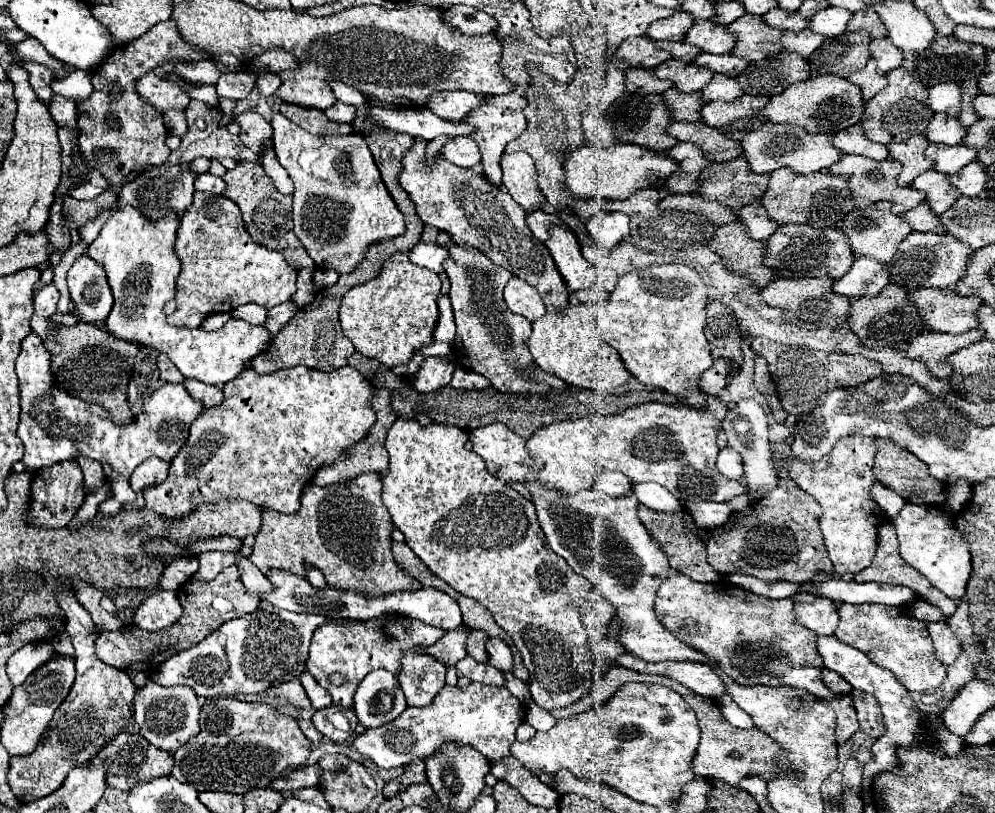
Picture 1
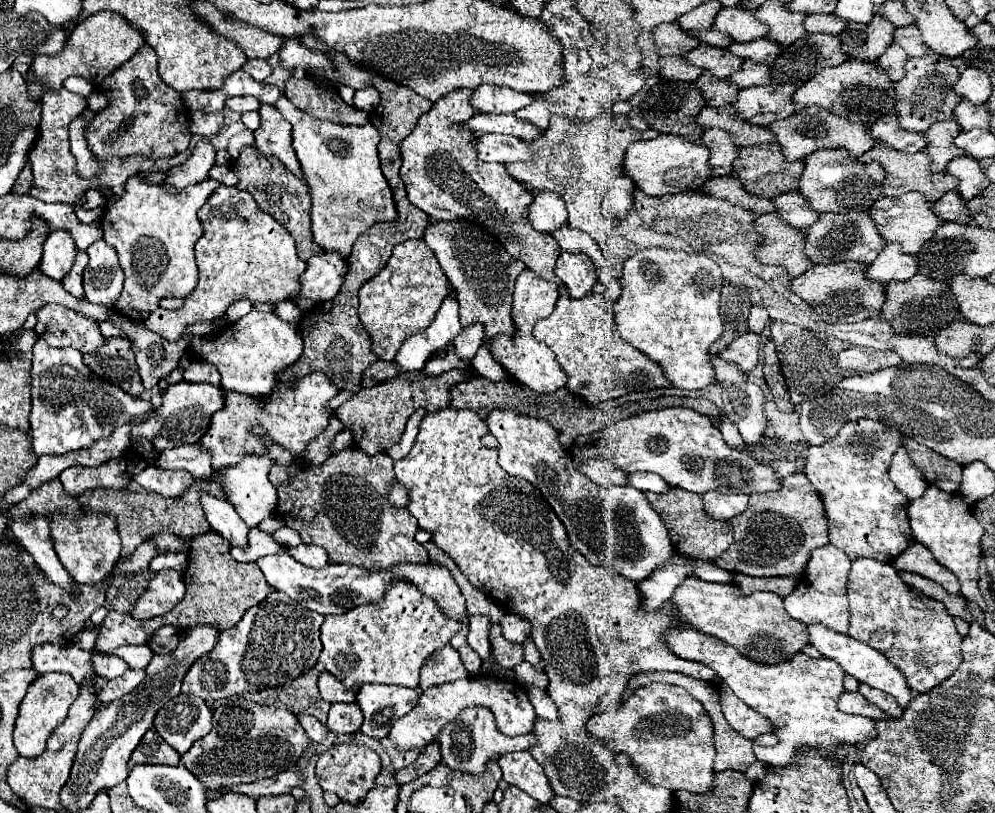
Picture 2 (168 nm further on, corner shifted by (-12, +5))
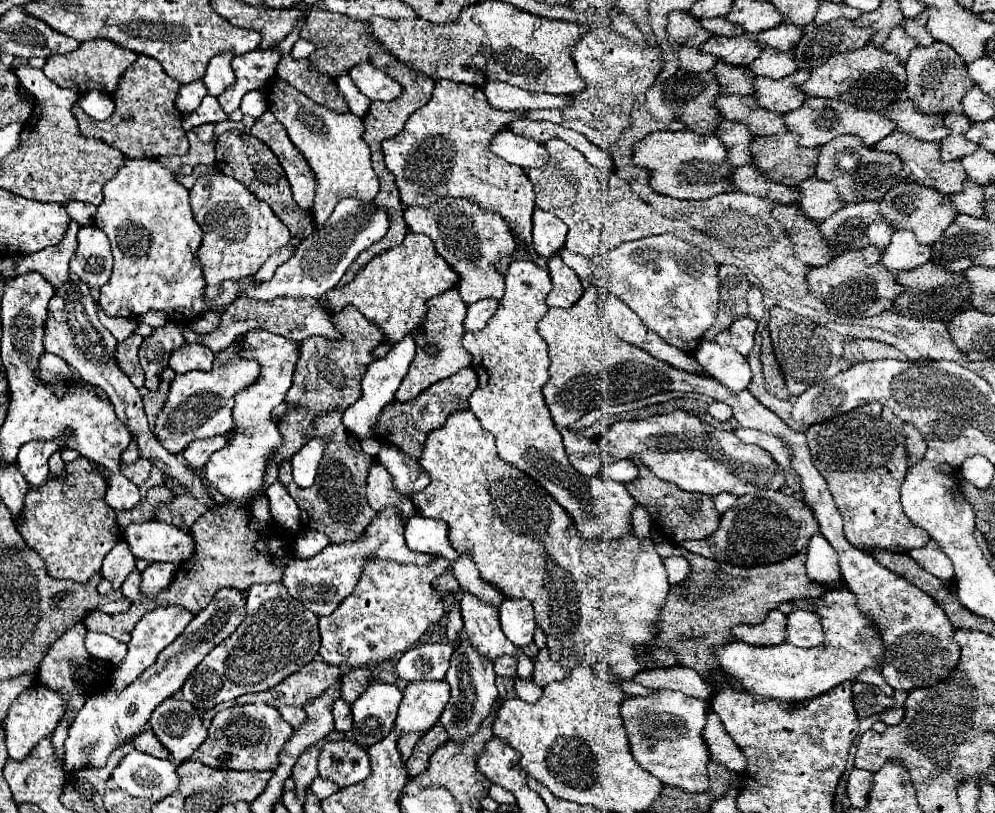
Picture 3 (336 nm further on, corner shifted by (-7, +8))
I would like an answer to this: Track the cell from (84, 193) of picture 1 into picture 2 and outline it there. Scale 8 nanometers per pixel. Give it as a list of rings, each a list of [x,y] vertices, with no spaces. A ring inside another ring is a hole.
[[[87,191],[81,209],[89,211],[89,209],[97,209],[97,207],[105,207],[105,199],[99,195],[99,191]]]

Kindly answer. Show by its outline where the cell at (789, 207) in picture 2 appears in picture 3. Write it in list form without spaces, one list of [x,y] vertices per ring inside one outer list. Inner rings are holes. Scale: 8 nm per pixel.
[[[810,178],[804,180],[802,184],[798,184],[798,210],[802,216],[810,218],[810,220],[824,220],[828,218],[832,212],[836,212],[838,208],[844,206],[844,202],[840,200],[840,196],[836,196],[836,188],[832,188],[832,184],[824,184],[822,180]]]

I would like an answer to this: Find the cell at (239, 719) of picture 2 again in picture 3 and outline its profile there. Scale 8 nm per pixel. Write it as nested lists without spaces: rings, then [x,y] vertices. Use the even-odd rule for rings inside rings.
[[[230,706],[216,712],[208,728],[208,738],[196,752],[192,752],[190,760],[218,770],[272,770],[280,764],[278,754],[282,752],[284,744],[292,738],[292,734],[294,728],[280,716],[280,712],[274,706]]]

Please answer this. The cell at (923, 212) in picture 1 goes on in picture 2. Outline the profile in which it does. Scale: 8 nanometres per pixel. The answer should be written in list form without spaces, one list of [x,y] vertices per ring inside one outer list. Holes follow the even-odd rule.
[[[949,191],[945,197],[933,203],[933,211],[941,215],[943,221],[955,221],[955,223],[971,223],[971,213],[967,209],[967,201],[961,199],[957,191]]]

